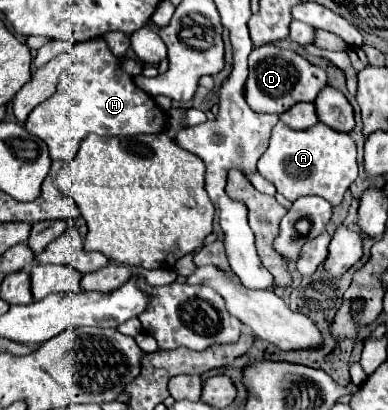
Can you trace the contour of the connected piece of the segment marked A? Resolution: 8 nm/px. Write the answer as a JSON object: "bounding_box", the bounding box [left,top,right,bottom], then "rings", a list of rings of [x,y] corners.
{"bounding_box":[257,121,357,207],"rings":[[[279,121],[271,131],[269,147],[261,155],[257,171],[275,185],[277,193],[289,201],[295,201],[303,195],[319,195],[335,207],[343,201],[345,191],[357,179],[355,143],[347,133],[339,133],[323,123],[317,123],[305,131],[295,131]]]}

